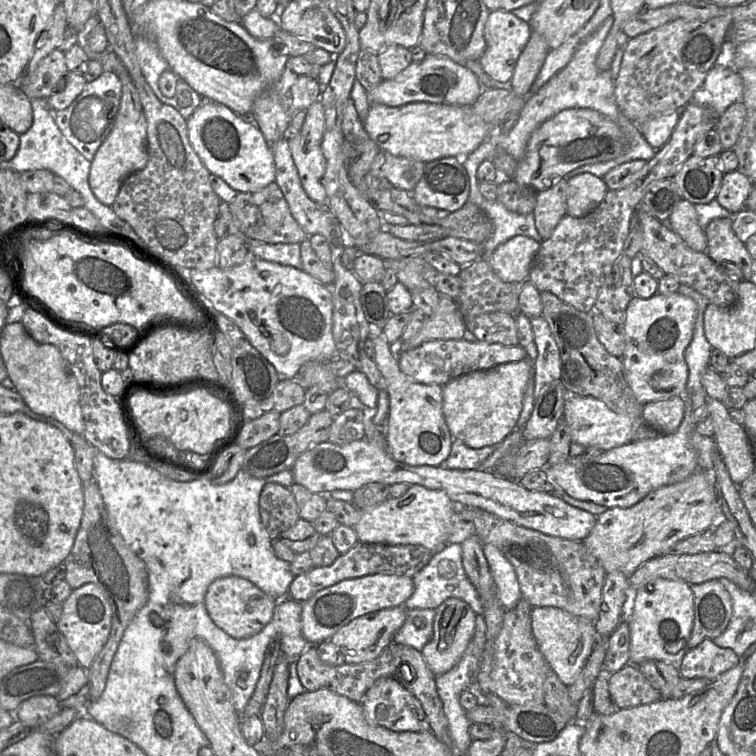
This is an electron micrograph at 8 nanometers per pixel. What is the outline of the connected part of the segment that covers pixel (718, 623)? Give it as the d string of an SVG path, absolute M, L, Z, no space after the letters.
M717 579L691 585L694 601L694 622L688 648L703 640L720 636L732 617L730 594Z

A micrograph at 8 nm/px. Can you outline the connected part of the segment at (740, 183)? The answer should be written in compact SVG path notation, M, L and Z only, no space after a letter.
M742 169L724 173L716 200L732 215L735 215L745 208L752 188L753 182Z

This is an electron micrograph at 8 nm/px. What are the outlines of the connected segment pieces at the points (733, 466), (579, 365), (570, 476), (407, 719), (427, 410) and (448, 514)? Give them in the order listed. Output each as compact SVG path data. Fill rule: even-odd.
M707 398L709 415L714 423L716 453L720 455L732 481L741 485L754 471L754 453L743 426L729 416L729 410L719 400Z
M541 292L542 317L548 322L558 346L561 377L569 395L591 396L630 419L642 419L644 405L637 401L626 382L621 358L611 355L598 340L592 313L582 312L563 302L551 292Z
M691 399L684 400L684 418L672 434L634 441L605 451L599 456L581 454L569 457L565 462L540 469L545 469L550 481L558 484L566 494L575 499L592 501L608 509L629 508L652 491L681 482L699 470L695 451L689 442L689 436L696 426L691 417Z
M394 677L377 680L360 702L367 722L395 732L430 731L430 724L420 701Z
M369 325L369 339L374 345L374 361L382 375L383 387L389 398L386 441L389 454L397 461L410 466L443 465L448 458L453 437L442 411L442 386L418 383L399 368L398 356L390 349L383 327Z
M411 484L403 495L389 497L371 508L361 510L360 520L353 528L358 541L391 545L417 544L436 553L449 544L447 536L457 507L444 491Z

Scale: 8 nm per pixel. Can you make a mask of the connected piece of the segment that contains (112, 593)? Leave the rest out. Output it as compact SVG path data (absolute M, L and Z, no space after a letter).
M95 479L83 483L83 492L81 524L73 547L63 563L66 565L64 579L73 590L87 583L95 583L104 591L112 609L112 624L108 640L86 670L90 683L88 701L95 701L105 689L111 662L126 628L148 601L148 573L144 561L127 546L110 520Z

